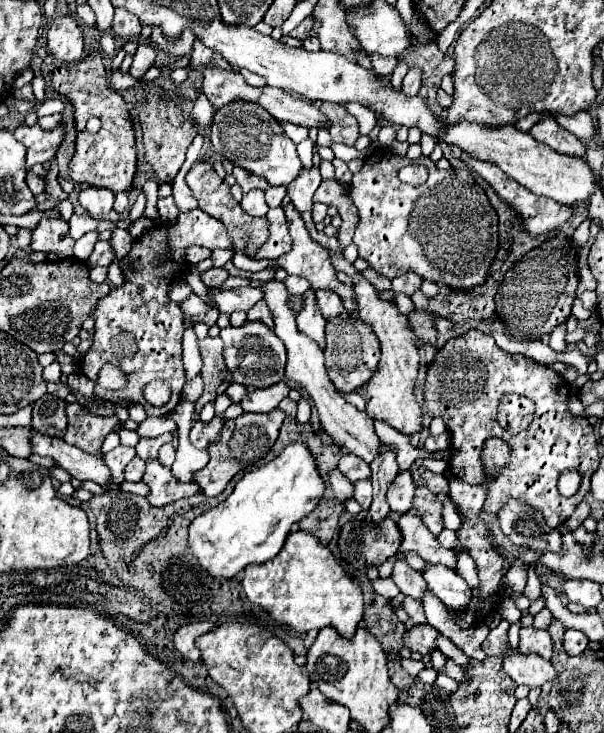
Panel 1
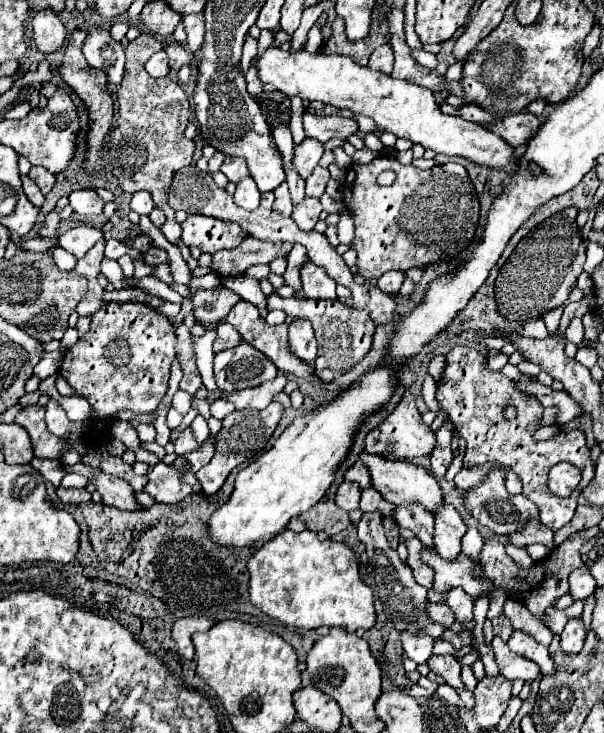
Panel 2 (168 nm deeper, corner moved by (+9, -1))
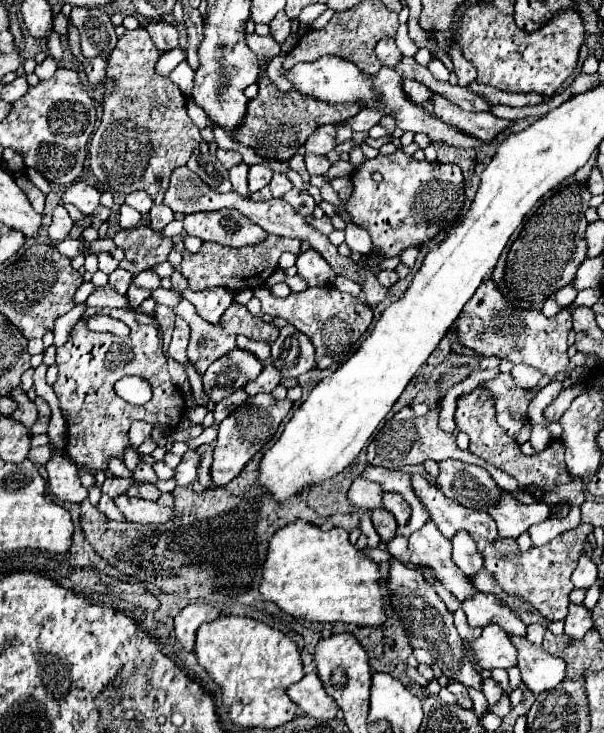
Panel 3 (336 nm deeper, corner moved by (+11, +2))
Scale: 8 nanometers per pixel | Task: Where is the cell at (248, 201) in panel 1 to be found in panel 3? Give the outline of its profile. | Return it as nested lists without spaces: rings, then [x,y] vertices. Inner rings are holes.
[[[238,164],[236,168],[230,170],[230,182],[234,186],[234,190],[242,196],[242,198],[250,198],[248,192],[248,164]]]

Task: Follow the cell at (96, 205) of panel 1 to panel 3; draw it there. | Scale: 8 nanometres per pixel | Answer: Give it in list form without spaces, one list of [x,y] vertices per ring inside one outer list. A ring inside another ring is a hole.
[[[74,182],[62,196],[64,202],[74,204],[82,214],[92,214],[100,206],[100,192],[86,184],[86,182]]]

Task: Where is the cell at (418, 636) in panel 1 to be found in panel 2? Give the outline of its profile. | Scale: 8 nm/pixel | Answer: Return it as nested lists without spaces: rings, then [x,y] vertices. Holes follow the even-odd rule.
[[[440,655],[440,657],[430,657],[428,659],[428,667],[430,671],[442,675],[446,679],[446,683],[454,689],[464,689],[464,683],[460,679],[460,661],[456,657],[450,657],[450,655]]]

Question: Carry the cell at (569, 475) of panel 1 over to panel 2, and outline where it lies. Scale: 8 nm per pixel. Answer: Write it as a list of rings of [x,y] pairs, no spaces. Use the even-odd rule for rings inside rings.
[[[558,463],[550,469],[550,477],[548,477],[548,487],[554,495],[560,497],[568,497],[576,485],[580,483],[580,469],[570,465],[570,463]]]

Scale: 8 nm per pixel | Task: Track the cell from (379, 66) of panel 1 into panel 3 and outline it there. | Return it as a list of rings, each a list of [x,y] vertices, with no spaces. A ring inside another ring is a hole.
[[[382,38],[376,44],[376,56],[382,62],[382,66],[388,66],[388,68],[394,68],[400,62],[400,58],[402,58],[394,38]]]

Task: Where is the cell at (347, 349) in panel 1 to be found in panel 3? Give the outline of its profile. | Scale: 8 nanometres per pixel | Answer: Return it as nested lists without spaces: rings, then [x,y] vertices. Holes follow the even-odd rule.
[[[260,286],[254,290],[254,294],[260,298],[264,314],[288,320],[312,340],[316,348],[316,368],[320,370],[326,370],[332,364],[340,364],[372,324],[372,308],[350,294],[338,292],[334,286],[316,286],[298,294],[292,292],[286,298],[276,298],[270,294],[268,286]]]

